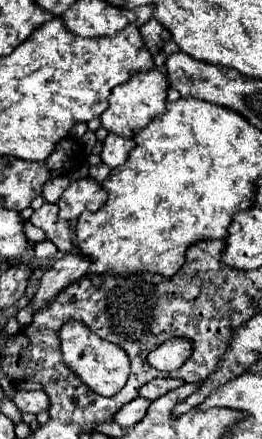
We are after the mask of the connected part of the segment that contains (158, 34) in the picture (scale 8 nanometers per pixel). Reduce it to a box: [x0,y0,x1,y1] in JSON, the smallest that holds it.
[140,20,180,72]

